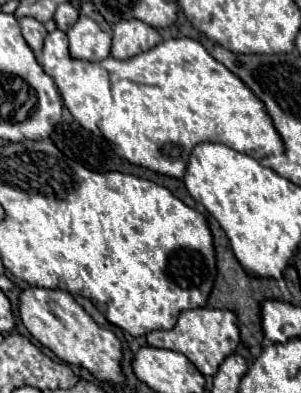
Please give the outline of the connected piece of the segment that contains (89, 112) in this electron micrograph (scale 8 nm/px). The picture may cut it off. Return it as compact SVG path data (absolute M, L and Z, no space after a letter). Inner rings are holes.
M56 29L46 35L38 63L54 79L72 117L94 135L106 137L114 145L114 151L134 165L142 165L156 173L182 179L192 149L204 141L224 143L230 149L246 153L258 161L268 155L284 153L284 143L270 115L266 113L264 103L250 91L250 87L238 75L234 75L220 61L216 61L202 47L200 41L188 37L168 39L128 61L108 57L98 63L92 63L72 59L68 53L66 33Z

